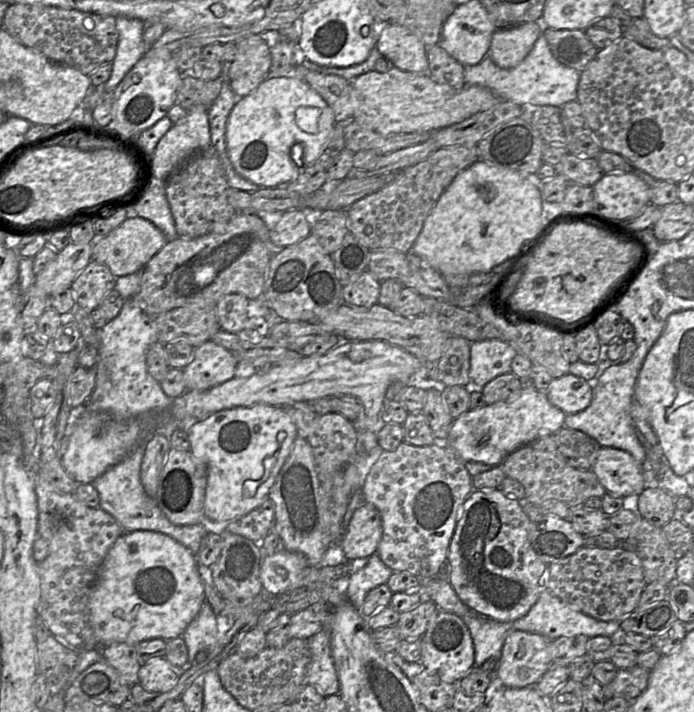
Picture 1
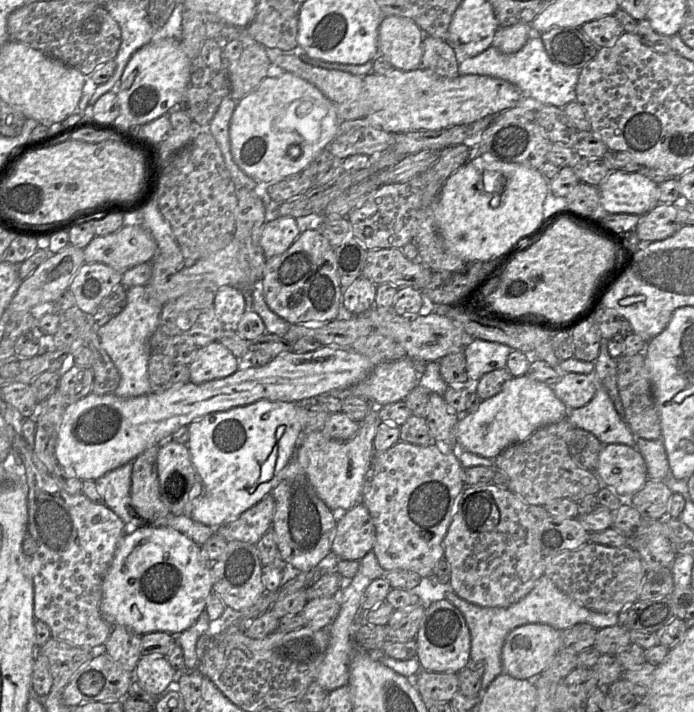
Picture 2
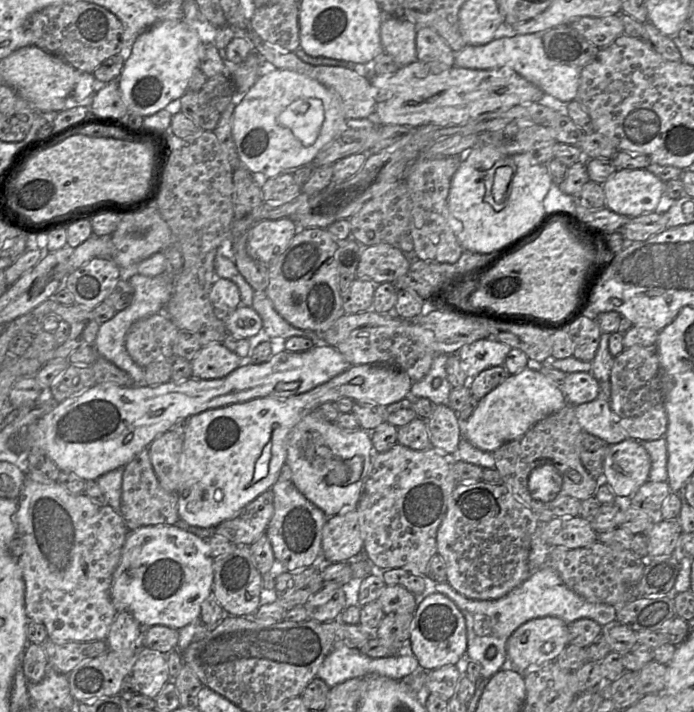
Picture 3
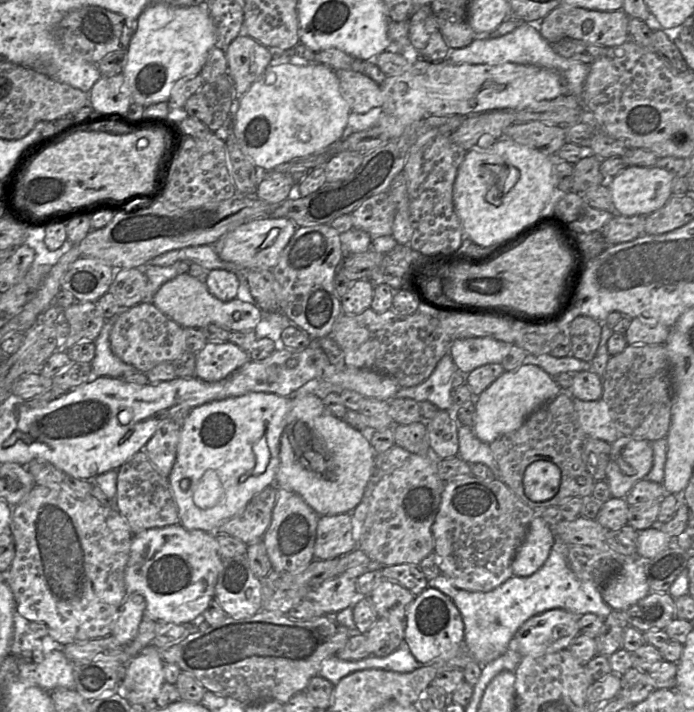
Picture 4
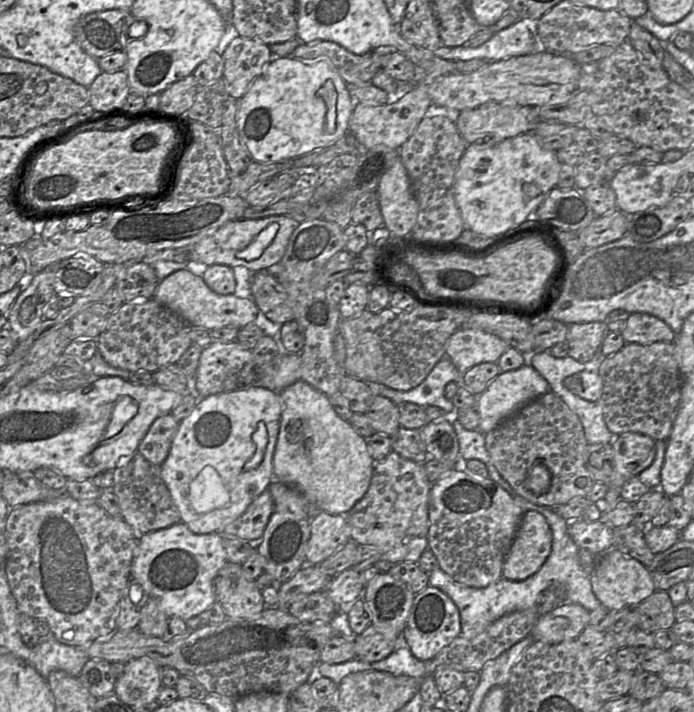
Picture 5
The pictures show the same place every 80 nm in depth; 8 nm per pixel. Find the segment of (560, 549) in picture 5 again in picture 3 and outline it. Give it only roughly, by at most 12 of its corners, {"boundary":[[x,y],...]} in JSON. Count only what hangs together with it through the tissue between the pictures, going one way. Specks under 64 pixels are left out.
{"boundary":[[544,565],[497,600],[474,600],[447,582],[436,592],[465,618],[465,658],[490,679],[506,644],[529,620],[616,621]]}

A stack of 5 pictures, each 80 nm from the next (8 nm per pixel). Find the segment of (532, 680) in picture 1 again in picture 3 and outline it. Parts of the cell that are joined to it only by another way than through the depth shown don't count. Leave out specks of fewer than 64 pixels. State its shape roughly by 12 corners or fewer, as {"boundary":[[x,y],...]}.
{"boundary":[[541,617],[518,627],[507,660],[523,674],[556,660],[568,624]]}

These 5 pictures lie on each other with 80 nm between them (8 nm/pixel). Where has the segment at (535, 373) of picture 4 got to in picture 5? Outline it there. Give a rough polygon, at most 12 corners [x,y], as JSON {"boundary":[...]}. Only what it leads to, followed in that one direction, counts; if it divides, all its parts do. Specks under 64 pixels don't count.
{"boundary":[[531,365],[500,373],[477,397],[486,435],[551,391]]}

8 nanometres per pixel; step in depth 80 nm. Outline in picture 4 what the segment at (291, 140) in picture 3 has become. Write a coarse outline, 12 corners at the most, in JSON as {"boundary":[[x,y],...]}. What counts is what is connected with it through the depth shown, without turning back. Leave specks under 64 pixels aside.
{"boundary":[[269,65],[233,128],[255,166],[327,150],[351,112],[335,71]]}

